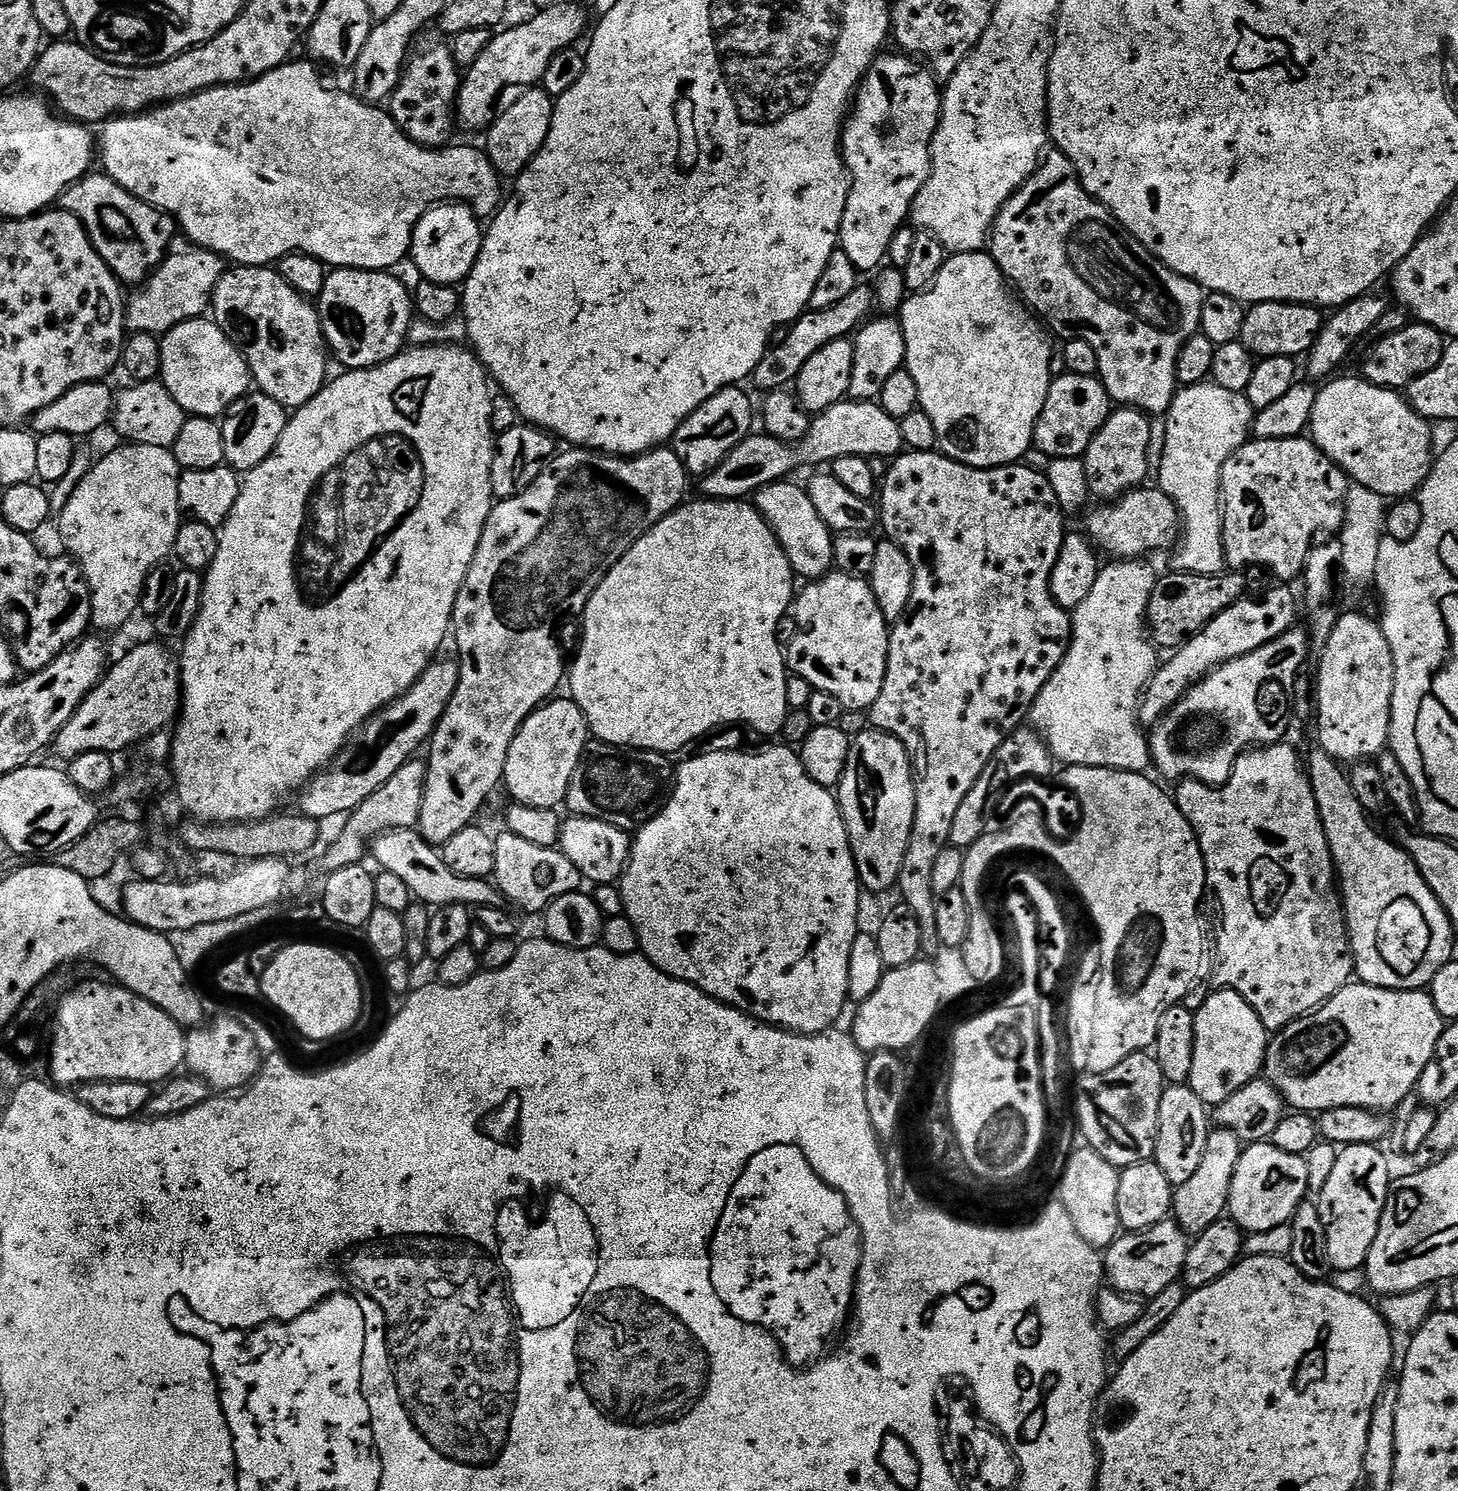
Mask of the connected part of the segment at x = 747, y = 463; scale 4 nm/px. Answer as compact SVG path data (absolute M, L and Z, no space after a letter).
M848 398L819 413L809 423L807 434L793 444L767 434L747 436L713 472L703 477L703 495L713 500L748 498L768 484L791 477L788 475L799 464L827 465L843 456L895 458L901 455L903 448L904 439L899 420L886 414L879 403Z

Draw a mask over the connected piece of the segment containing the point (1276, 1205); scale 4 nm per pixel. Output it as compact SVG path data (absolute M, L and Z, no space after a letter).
M1252 1142L1241 1151L1228 1191L1228 1211L1241 1232L1272 1232L1289 1223L1298 1206L1309 1195L1304 1156L1291 1156L1270 1142Z

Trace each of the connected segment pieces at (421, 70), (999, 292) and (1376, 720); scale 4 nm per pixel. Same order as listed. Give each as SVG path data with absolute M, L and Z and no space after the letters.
M447 43L432 44L421 52L413 51L400 78L400 85L390 101L390 114L394 122L423 148L451 145L452 131L458 128L456 96L461 83L462 69L452 57L452 49Z
M984 250L949 255L944 261L942 270L936 275L936 281L924 292L909 295L904 301L904 305L900 307L898 319L906 342L904 363L908 373L914 378L914 386L918 386L919 411L927 414L930 422L934 422L934 431L938 434L939 451L960 464L968 464L971 468L1003 468L1005 464L1023 461L1028 448L1030 452L1033 447L1036 423L1042 414L1042 406L1046 406L1046 394L1054 379L1052 344L1048 341L1049 333L1045 325L1014 295L1004 273L997 266L996 259Z
M1348 610L1339 617L1334 626L1333 633L1330 634L1328 643L1323 651L1319 653L1320 673L1316 676L1316 704L1314 700L1314 712L1316 708L1316 732L1320 735L1319 751L1330 754L1336 760L1351 766L1357 762L1368 762L1380 755L1389 747L1388 731L1392 721L1392 695L1394 694L1394 654L1390 650L1390 642L1386 642L1386 634L1379 619L1371 620L1368 616L1359 616L1359 611Z

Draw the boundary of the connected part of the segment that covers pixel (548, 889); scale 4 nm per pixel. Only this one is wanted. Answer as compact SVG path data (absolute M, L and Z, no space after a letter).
M501 831L496 841L496 870L494 883L503 899L525 908L528 912L543 913L562 894L570 894L581 887L582 877L579 870L566 858L559 847L547 848L534 846L526 838L518 838L510 831Z

